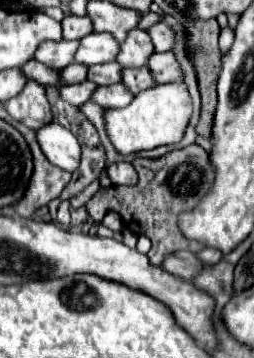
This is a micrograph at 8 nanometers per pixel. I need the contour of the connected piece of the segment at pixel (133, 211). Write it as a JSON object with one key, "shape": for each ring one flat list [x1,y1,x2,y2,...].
{"shape":[[198,144,188,146,184,150,172,150,162,158,150,160,150,158,136,158,134,162,142,162,140,180,136,186,112,186,108,190,96,192,96,196,86,204,88,214,100,222,106,212,118,212,124,226,138,234,146,236,152,242,152,250,148,252,148,258,152,264,162,264,168,254,174,254,178,250,190,250,200,252,204,246,194,240,188,240,182,236,178,228,178,216,186,210,194,210,196,204,206,196,210,186,214,184,214,166,210,164,208,152,200,148]]}

